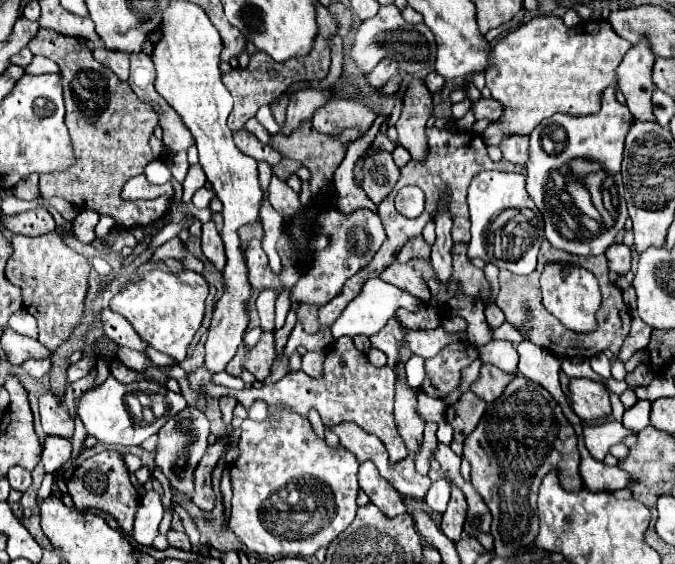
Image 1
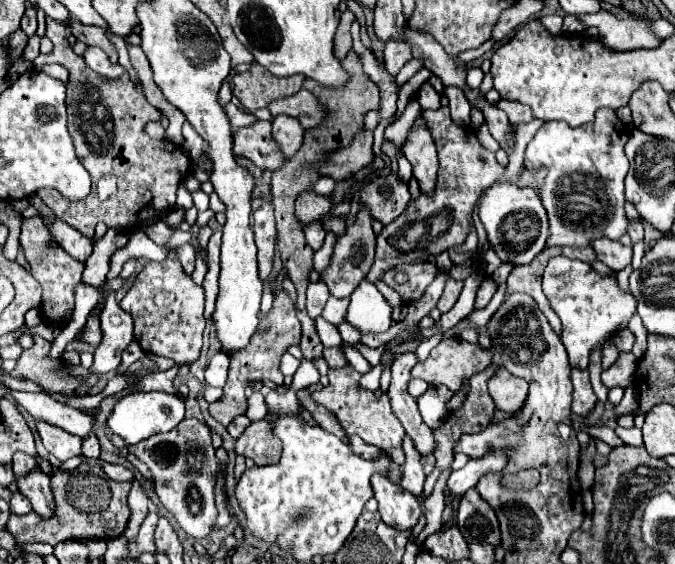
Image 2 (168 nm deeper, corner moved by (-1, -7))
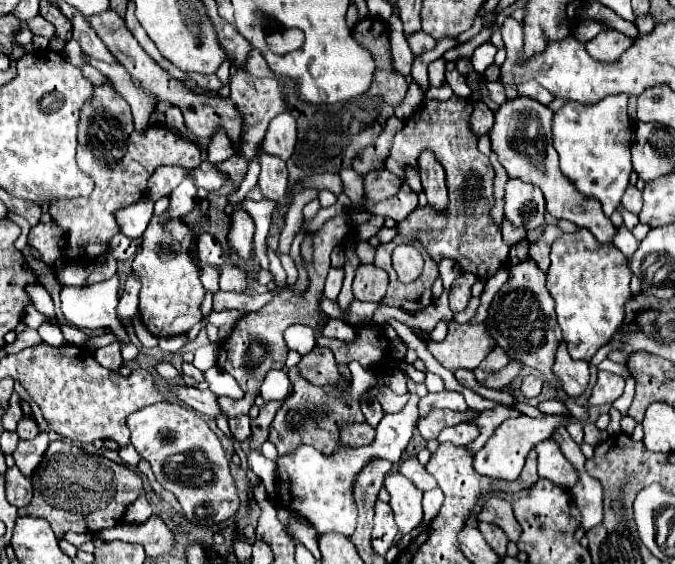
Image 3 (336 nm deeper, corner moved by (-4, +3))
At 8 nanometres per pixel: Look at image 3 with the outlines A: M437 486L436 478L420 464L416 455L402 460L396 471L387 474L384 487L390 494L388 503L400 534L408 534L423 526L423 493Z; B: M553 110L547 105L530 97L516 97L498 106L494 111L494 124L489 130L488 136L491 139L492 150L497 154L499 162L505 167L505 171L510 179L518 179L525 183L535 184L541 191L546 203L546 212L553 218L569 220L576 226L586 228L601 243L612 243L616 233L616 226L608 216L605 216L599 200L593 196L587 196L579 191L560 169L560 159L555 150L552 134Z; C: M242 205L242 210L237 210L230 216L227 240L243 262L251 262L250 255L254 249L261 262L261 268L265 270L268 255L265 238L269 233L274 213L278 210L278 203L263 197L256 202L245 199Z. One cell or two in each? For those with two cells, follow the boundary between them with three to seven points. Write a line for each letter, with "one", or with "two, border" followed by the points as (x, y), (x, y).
A: two, border (396, 470), (409, 480), (423, 492)
B: one
C: two, border (243, 210), (247, 212), (254, 224), (254, 234), (252, 237), (254, 248)

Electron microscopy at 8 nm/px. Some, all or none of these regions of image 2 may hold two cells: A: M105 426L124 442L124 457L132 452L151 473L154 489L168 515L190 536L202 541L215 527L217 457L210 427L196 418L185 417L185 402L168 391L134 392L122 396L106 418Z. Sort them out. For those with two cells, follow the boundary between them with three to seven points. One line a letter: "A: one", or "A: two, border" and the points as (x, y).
A: two, border (184, 416), (173, 428), (141, 439), (131, 447), (131, 451)

